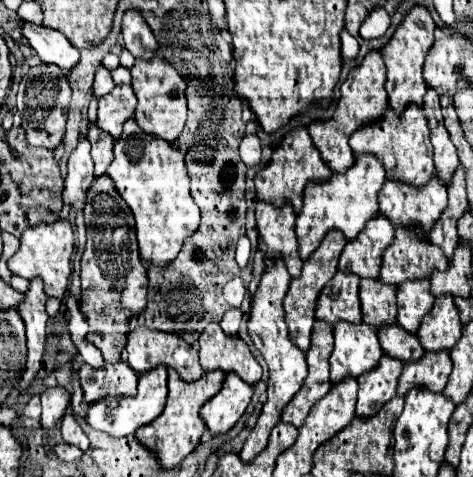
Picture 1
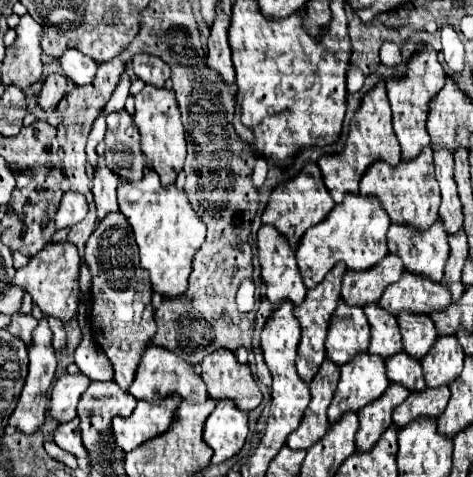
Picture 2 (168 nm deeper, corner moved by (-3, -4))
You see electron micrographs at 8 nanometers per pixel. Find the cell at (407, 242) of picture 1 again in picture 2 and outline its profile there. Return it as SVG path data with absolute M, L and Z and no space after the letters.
M404 272L398 284L390 284L378 302L378 306L386 308L392 316L402 312L430 314L438 308L446 308L446 304L450 304L450 290L444 284L430 282L410 272Z

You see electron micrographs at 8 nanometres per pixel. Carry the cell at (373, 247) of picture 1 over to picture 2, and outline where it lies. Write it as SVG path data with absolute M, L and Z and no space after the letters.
M388 254L376 268L366 272L346 272L342 280L342 300L346 304L366 306L378 302L386 286L398 282L404 266L402 260L394 254Z

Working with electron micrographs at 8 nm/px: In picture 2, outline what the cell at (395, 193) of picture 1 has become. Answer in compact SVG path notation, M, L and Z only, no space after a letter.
M436 220L436 224L422 234L392 224L388 230L388 250L402 258L404 270L418 272L418 276L430 276L430 280L438 282L444 278L444 264L450 248L442 220Z

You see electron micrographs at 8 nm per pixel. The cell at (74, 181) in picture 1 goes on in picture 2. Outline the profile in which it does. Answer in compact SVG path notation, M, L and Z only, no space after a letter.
M66 192L56 212L56 230L76 226L80 220L84 220L86 214L88 214L88 204L84 196L78 192Z

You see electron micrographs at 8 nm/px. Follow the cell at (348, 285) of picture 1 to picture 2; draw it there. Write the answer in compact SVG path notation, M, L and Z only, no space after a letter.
M340 300L326 338L326 358L336 366L348 364L358 352L366 352L370 344L370 324L364 310L358 306L348 306Z

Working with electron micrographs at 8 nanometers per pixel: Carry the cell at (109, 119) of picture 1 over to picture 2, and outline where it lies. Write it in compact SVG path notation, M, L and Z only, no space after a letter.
M126 110L106 116L108 130L106 142L106 166L114 168L122 180L140 180L146 166L146 156L140 150L140 134Z

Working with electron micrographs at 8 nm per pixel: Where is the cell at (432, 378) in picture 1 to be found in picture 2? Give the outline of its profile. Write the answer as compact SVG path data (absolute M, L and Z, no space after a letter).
M446 386L414 392L394 410L392 420L394 424L398 424L398 430L402 430L404 424L410 424L410 420L416 420L418 416L430 416L436 420L444 412L448 398L450 398L450 390Z

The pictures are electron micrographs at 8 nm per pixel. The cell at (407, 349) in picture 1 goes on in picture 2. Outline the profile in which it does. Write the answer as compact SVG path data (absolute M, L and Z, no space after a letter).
M404 352L386 360L386 376L390 382L402 384L410 392L422 392L422 388L426 388L420 362Z

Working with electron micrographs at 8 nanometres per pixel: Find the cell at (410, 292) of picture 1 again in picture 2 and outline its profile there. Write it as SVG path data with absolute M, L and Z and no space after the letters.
M402 314L398 316L398 326L402 334L404 352L414 356L414 360L422 360L426 352L430 352L430 344L436 340L436 328L430 316L416 316L416 314Z

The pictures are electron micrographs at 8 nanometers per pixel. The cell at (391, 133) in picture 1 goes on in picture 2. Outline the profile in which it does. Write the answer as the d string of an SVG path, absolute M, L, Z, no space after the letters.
M430 146L424 148L424 152L418 158L410 162L400 162L396 168L384 162L372 164L360 182L360 194L378 198L394 224L410 226L416 232L424 232L426 228L430 228L430 224L438 220L438 206L440 206L440 190L434 176Z

